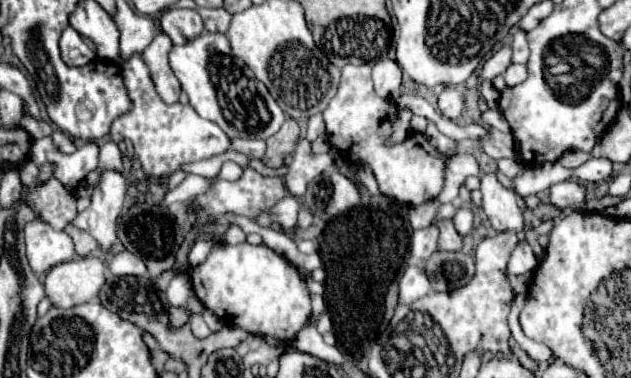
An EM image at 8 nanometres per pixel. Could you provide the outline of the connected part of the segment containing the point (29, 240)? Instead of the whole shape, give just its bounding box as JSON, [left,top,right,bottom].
[25,221,75,275]

